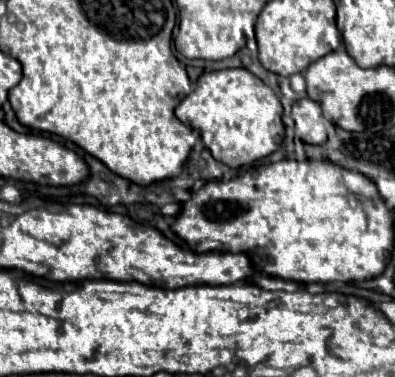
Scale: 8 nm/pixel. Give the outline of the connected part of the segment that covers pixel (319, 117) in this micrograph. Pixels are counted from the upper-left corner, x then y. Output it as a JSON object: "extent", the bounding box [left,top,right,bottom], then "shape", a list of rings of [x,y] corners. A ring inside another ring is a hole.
{"extent":[293,98,327,144],"shape":[[[301,98],[293,104],[295,136],[305,144],[323,144],[327,140],[325,118],[321,106],[311,98]]]}

